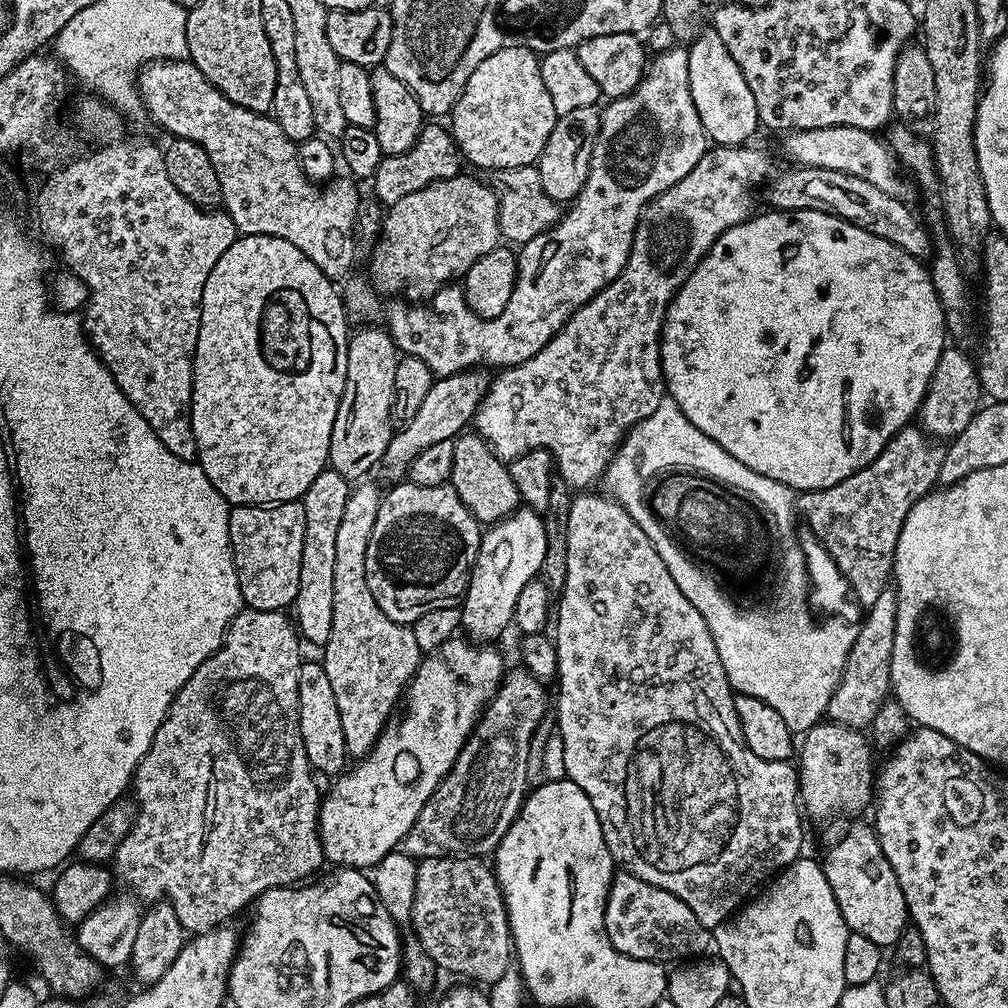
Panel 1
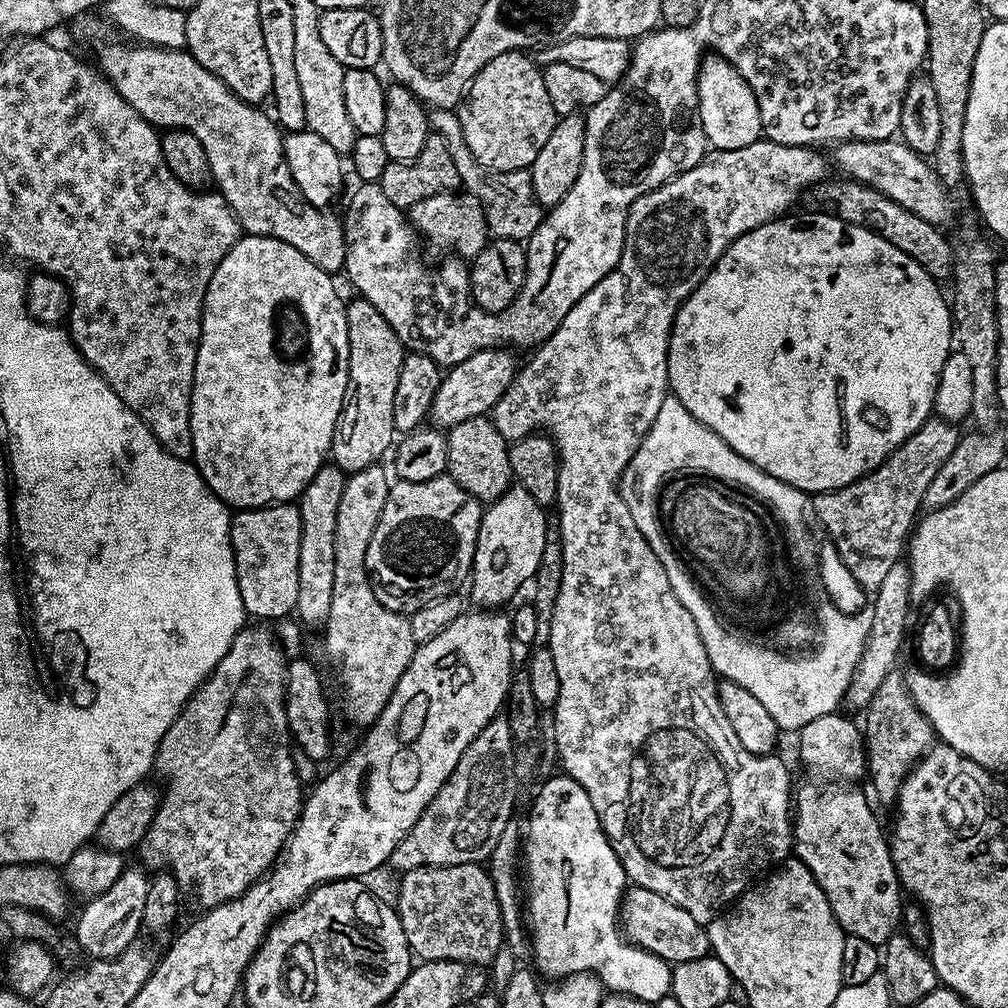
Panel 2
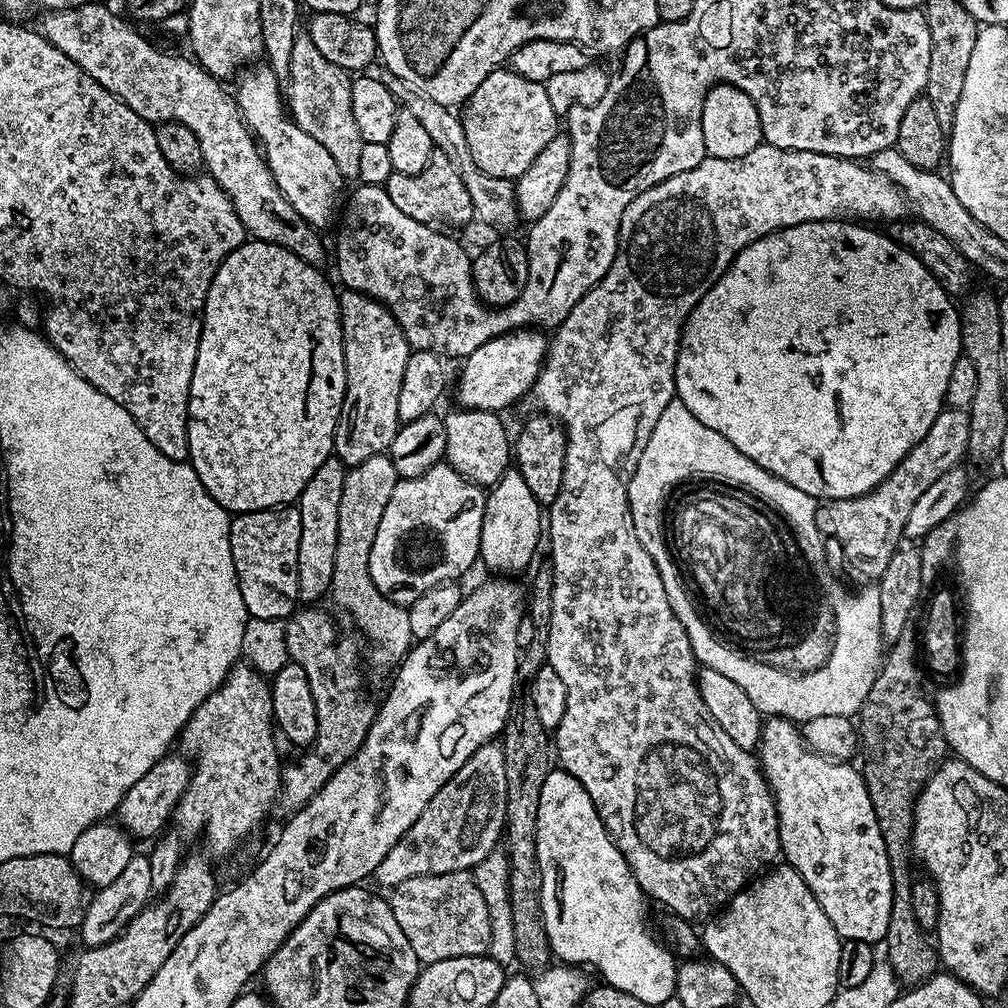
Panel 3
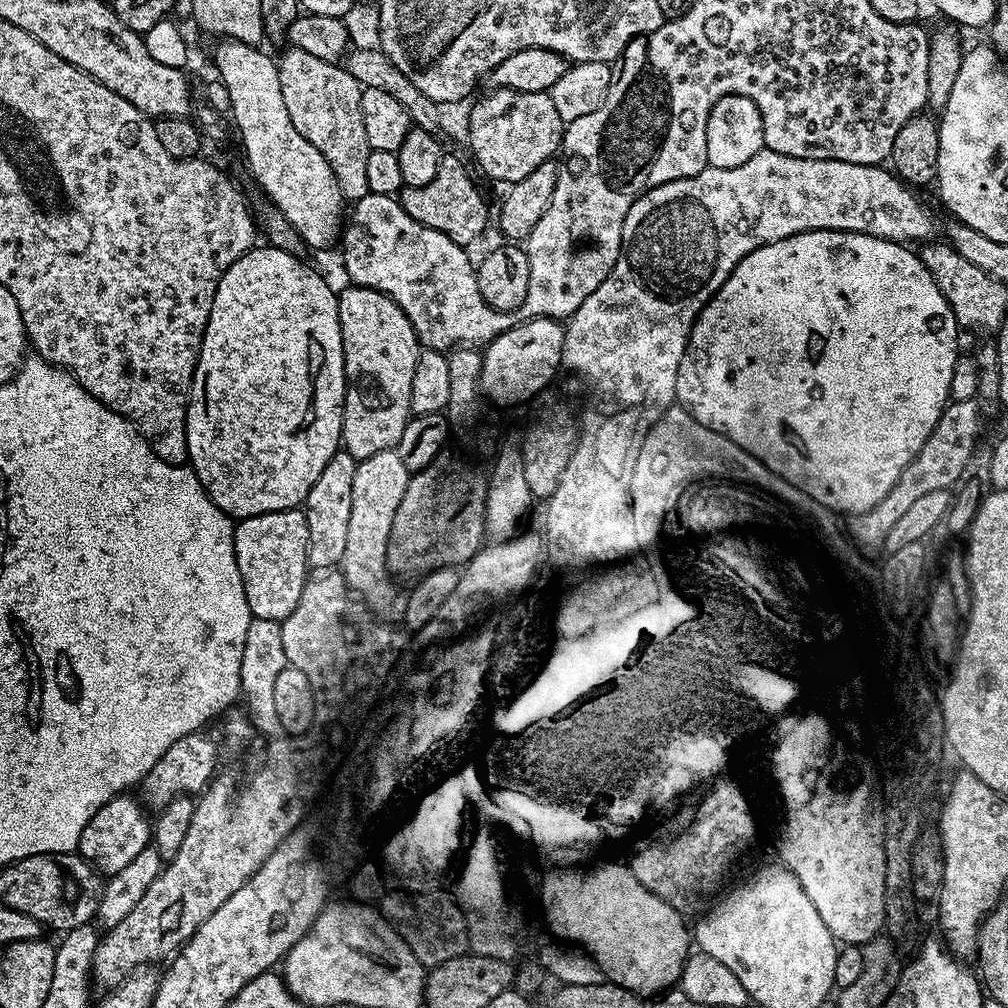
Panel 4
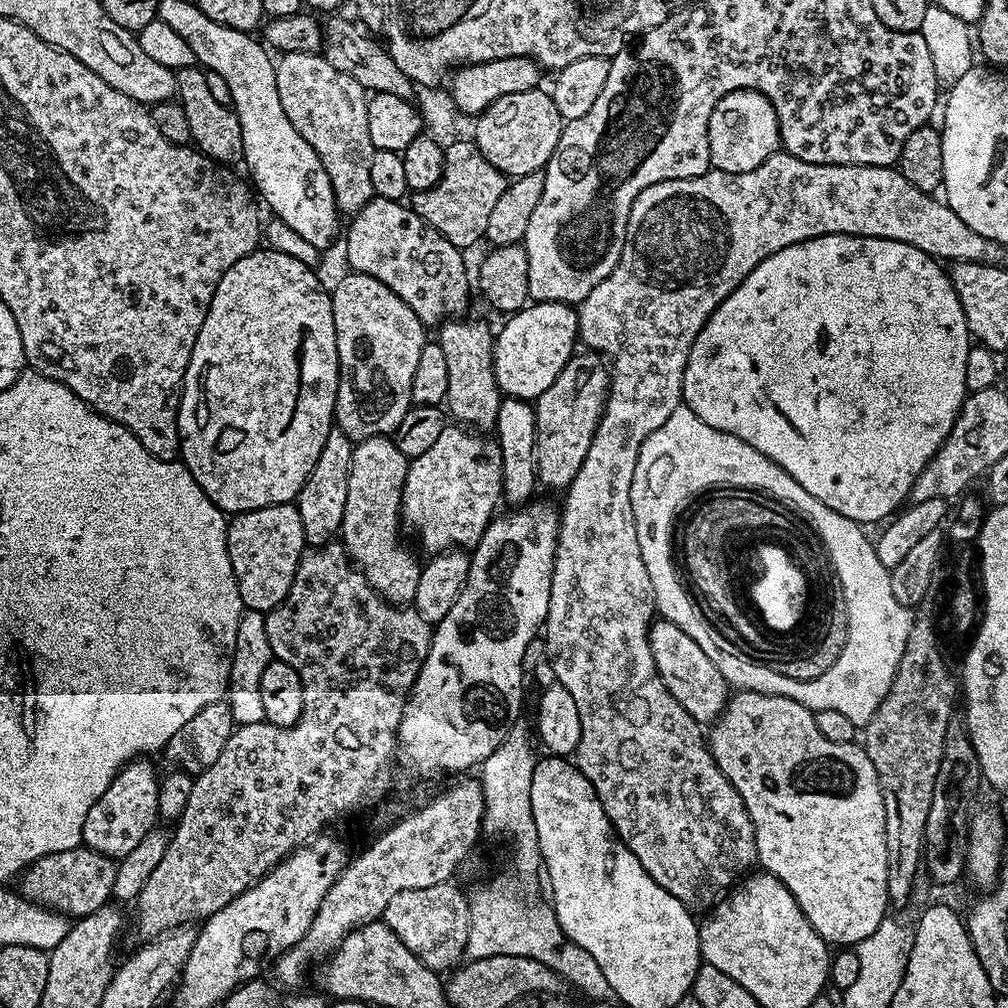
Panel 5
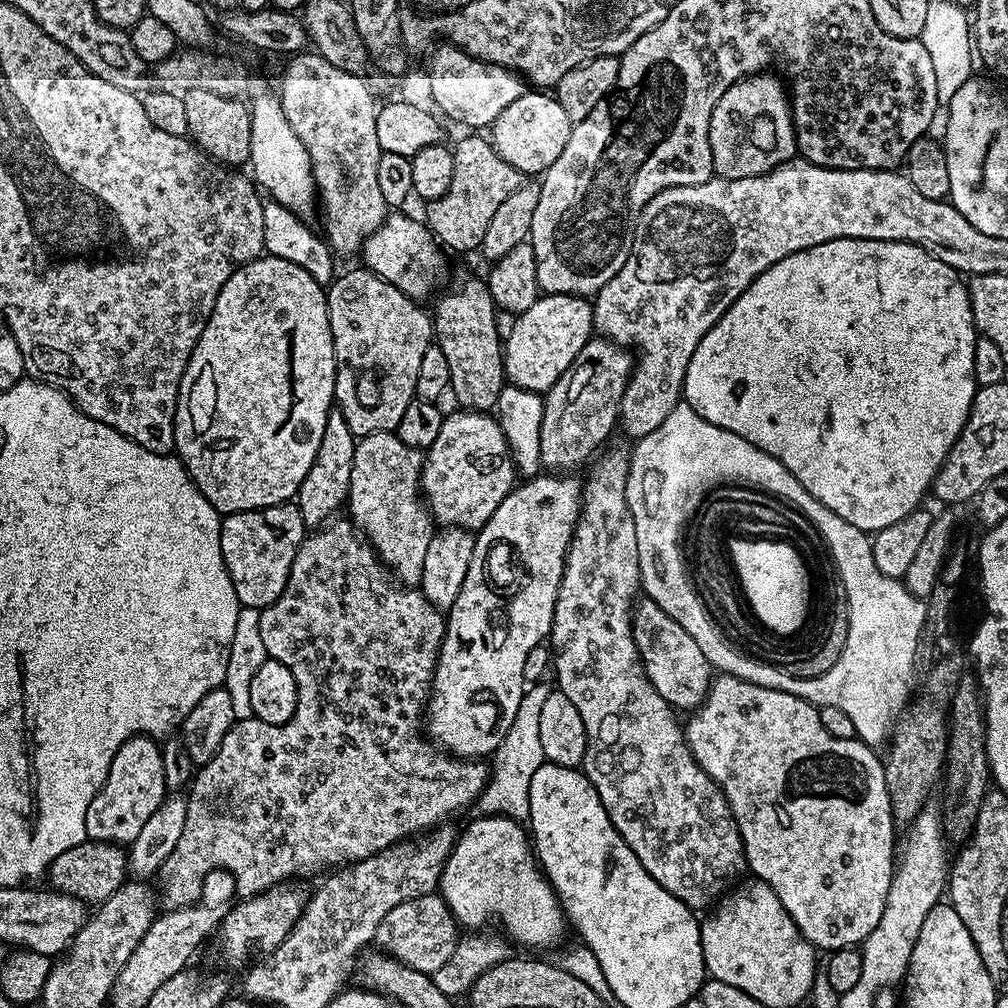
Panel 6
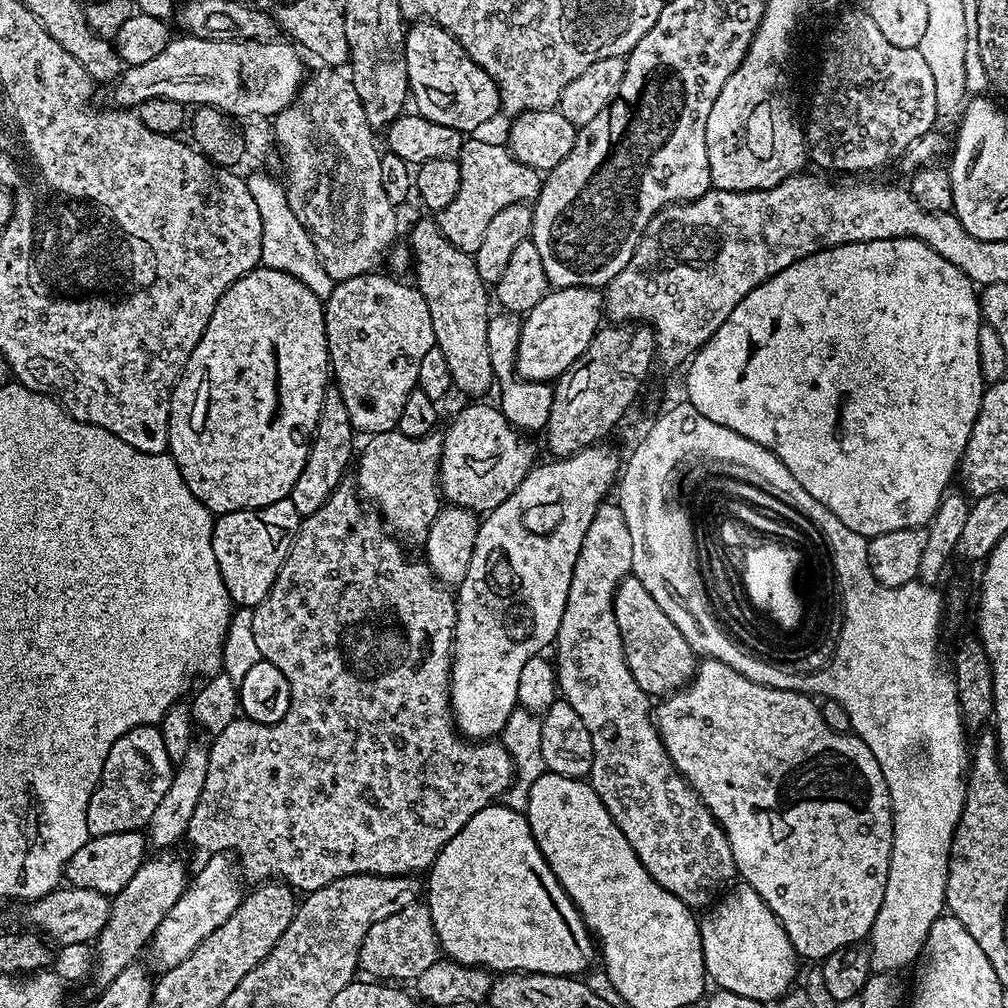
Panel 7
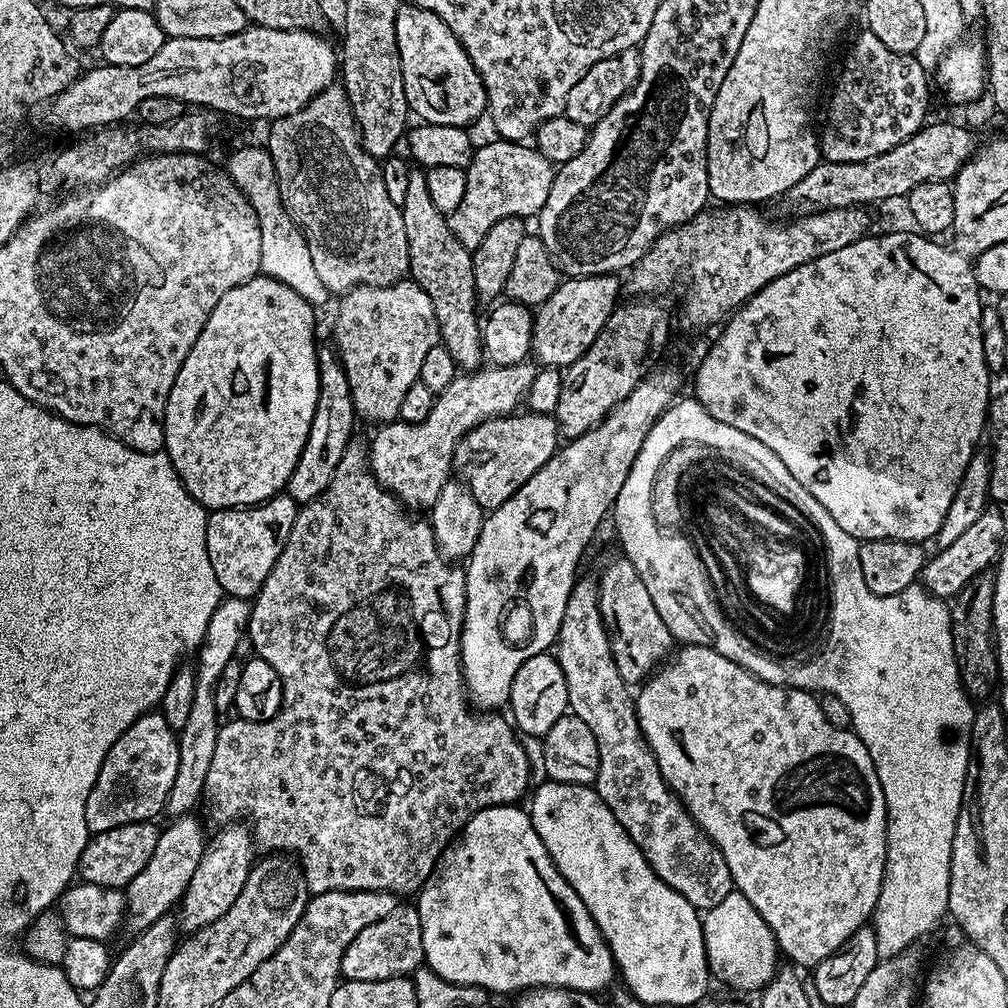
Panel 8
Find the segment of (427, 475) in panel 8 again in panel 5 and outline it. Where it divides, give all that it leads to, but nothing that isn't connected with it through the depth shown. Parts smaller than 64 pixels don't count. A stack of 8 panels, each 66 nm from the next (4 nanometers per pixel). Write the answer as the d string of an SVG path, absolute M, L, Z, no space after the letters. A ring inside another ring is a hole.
M375 436L359 441L352 450L346 510L339 531L349 560L382 599L397 606L408 606L415 601L422 567L421 561L416 561L415 554L400 541L400 503L409 463L409 457L398 450L395 439Z

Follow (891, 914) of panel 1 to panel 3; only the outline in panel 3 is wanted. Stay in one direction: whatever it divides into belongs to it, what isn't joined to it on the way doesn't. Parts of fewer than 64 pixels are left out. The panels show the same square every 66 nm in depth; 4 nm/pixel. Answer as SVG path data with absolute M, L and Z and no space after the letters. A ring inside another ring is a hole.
M783 718L765 719L762 743L758 749L758 760L762 765L764 778L768 781L768 787L772 789L776 798L776 816L780 819L780 851L783 859L788 859L785 861L791 868L798 870L798 874L802 874L806 886L810 886L814 898L818 898L818 906L822 906L826 918L830 918L830 922L834 926L834 930L839 934L841 941L857 940L873 946L879 945L883 941L885 934L888 933L888 927L890 926L892 871L890 870L890 862L886 858L886 842L882 838L882 830L878 830L878 818L874 818L874 806L870 802L870 794L866 790L863 771L859 767L851 768L853 766L851 763L830 760L828 757L820 756L812 751L804 743L801 729L793 721Z

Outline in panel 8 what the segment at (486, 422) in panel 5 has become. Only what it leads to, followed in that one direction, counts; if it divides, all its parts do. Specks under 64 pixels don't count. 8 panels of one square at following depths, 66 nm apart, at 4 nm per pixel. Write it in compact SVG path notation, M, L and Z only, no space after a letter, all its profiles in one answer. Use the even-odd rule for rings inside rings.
M413 170L410 174L410 183L406 189L406 202L400 205L402 222L406 226L406 246L408 247L408 272L411 279L416 281L426 294L430 294L430 303L434 305L434 318L438 318L440 343L450 350L450 358L454 358L457 369L475 370L485 363L484 342L481 336L482 320L476 317L478 297L474 286L474 266L472 252L458 238L454 238L454 230L450 230L448 217L434 206L430 198L429 188L426 186L424 172Z

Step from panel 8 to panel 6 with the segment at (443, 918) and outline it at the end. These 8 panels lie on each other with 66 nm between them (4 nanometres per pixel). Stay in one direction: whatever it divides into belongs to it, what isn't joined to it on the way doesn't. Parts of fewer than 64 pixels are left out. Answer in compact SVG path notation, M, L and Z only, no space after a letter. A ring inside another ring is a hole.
M481 815L477 819L457 835L438 885L439 896L457 925L480 930L489 916L500 920L509 941L517 940L528 948L558 943L566 929L564 907L538 867L529 833L510 817Z

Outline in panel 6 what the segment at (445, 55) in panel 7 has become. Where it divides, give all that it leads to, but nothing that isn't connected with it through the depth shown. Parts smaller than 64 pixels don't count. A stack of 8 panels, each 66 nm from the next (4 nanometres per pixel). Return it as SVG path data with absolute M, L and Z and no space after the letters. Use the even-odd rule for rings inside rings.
M447 42L437 43L432 50L432 57L428 60L428 92L440 107L439 115L449 116L456 124L465 124L468 127L465 129L487 129L498 114L502 114L502 110L514 102L514 98L526 91L525 77L503 64L479 60L477 56Z

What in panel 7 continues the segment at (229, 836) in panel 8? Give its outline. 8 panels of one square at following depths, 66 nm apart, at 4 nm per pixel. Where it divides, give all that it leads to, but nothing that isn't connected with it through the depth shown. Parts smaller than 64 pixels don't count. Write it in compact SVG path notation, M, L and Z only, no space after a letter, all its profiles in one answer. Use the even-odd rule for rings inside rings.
M228 854L209 856L201 864L204 865L197 872L195 869L178 902L170 906L170 914L162 918L158 930L154 930L152 935L150 953L160 970L178 966L178 962L190 958L200 943L210 938L210 934L214 934L214 930L218 930L218 926L222 926L222 922L226 922L226 918L230 918L230 914L234 914L240 905L242 876L233 857Z

